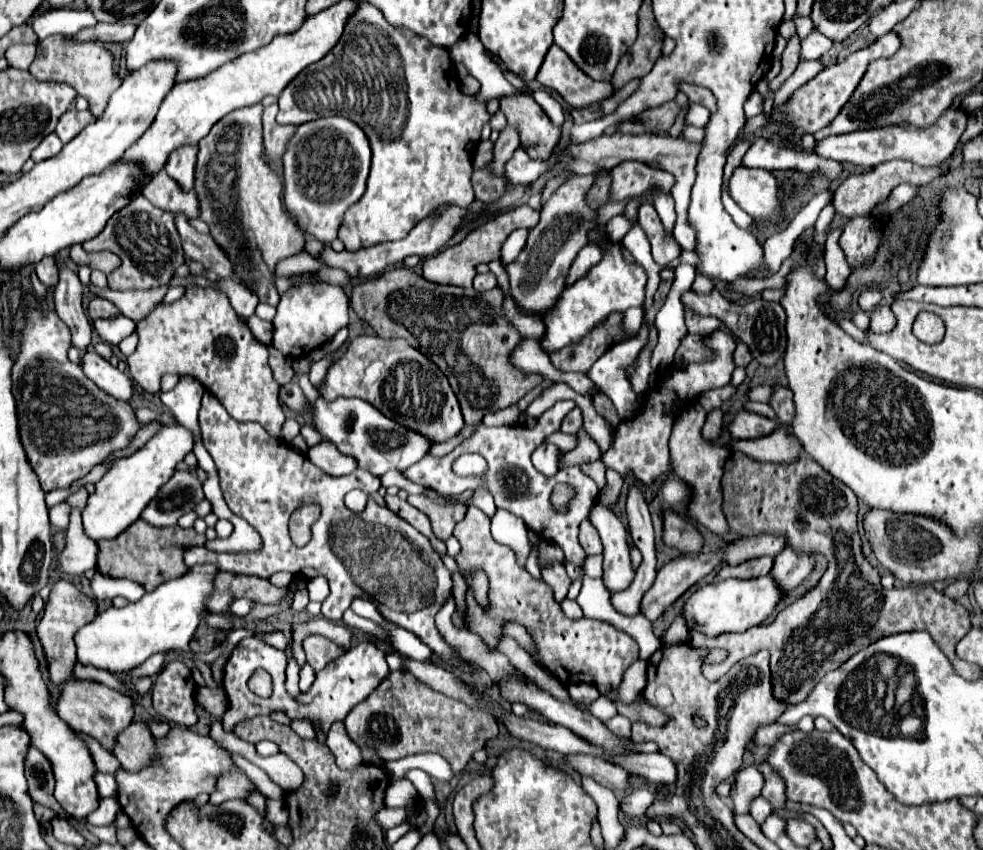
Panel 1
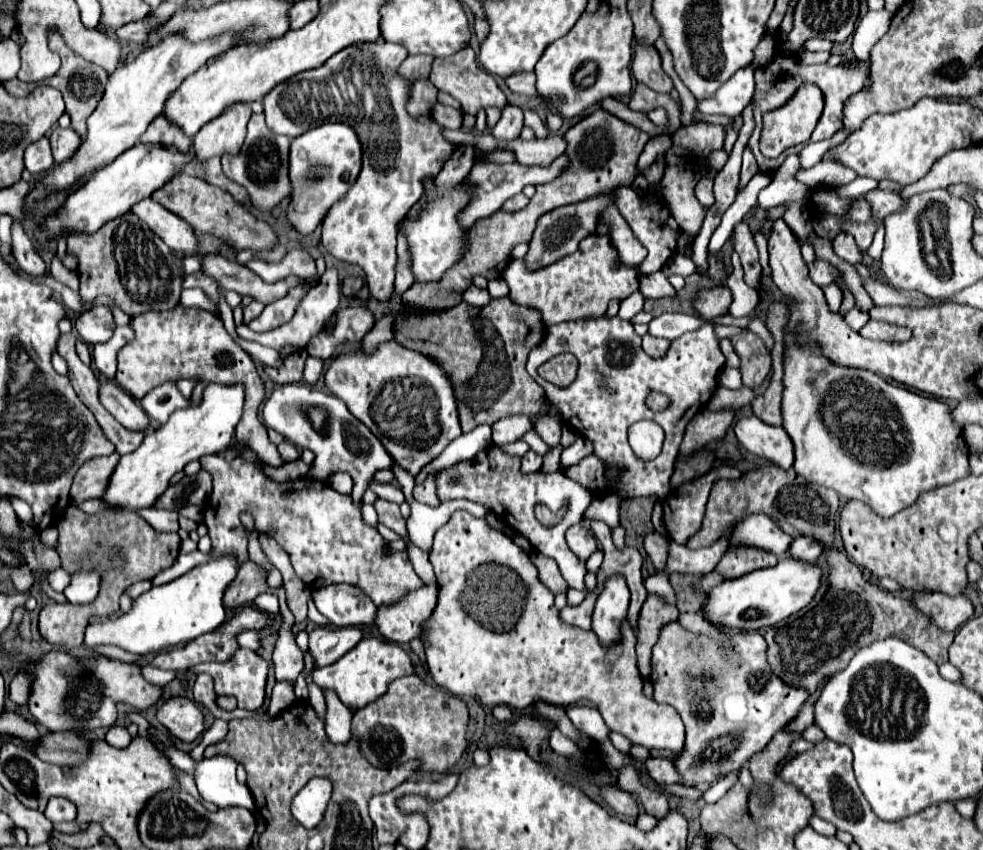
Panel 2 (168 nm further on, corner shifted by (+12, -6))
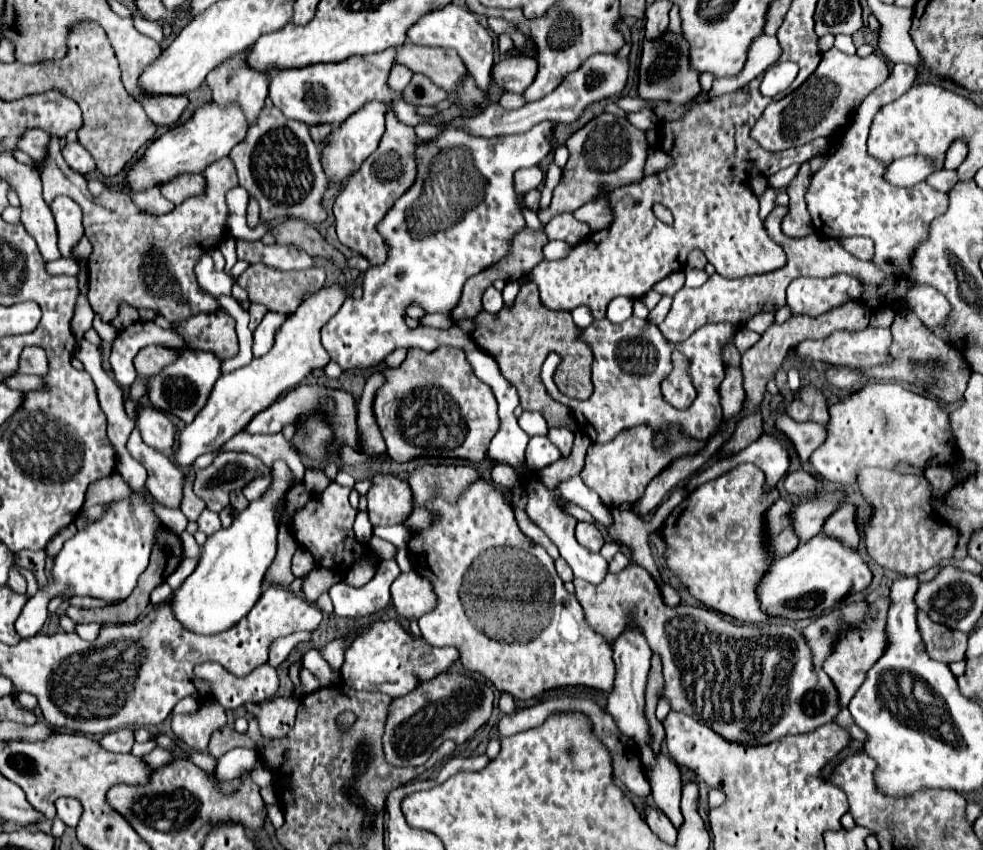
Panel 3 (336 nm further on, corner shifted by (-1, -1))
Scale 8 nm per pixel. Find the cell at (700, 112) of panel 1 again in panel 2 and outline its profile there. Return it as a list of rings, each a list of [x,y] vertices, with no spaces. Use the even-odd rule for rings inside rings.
[[[746,66],[726,82],[712,98],[706,98],[700,102],[702,114],[720,114],[720,116],[738,116],[752,98],[754,92],[754,78],[752,78],[752,66]]]

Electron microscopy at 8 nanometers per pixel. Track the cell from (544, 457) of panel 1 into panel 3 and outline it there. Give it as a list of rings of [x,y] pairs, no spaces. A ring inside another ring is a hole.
[[[531,437],[525,453],[525,465],[529,471],[541,471],[543,467],[555,463],[559,457],[559,449],[551,445],[547,437]]]

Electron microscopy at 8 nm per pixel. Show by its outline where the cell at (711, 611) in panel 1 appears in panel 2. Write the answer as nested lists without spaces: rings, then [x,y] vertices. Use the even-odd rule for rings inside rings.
[[[786,554],[772,568],[754,570],[740,578],[724,580],[722,584],[718,584],[710,592],[708,602],[704,604],[704,612],[710,622],[722,624],[730,630],[764,630],[806,608],[820,588],[820,578],[822,570],[818,568],[818,564],[808,564]]]

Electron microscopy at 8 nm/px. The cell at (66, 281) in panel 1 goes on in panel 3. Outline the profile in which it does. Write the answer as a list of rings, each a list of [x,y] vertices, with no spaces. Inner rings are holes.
[[[137,429],[131,431],[127,441],[129,453],[147,469],[147,489],[151,495],[167,507],[179,507],[181,487],[183,487],[183,471],[177,469],[169,457],[151,449],[139,435]]]

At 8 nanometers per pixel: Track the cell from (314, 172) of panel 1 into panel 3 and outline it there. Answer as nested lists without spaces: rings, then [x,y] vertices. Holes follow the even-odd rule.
[[[371,101],[325,137],[325,143],[321,145],[321,161],[329,183],[345,183],[353,173],[359,171],[361,163],[377,149],[385,131],[385,107],[385,103]]]

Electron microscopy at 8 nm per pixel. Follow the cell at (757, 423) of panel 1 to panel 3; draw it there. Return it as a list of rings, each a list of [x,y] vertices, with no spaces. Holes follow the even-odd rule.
[[[779,415],[775,419],[775,429],[781,431],[787,441],[793,445],[793,449],[797,451],[797,457],[801,459],[801,463],[805,463],[809,459],[809,455],[823,443],[825,439],[825,429],[819,423],[795,423],[791,417],[787,415]]]

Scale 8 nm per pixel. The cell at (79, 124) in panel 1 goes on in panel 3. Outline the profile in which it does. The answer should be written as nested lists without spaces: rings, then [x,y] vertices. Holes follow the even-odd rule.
[[[79,141],[65,143],[65,147],[63,147],[63,157],[65,157],[65,161],[69,163],[69,167],[75,169],[75,171],[81,173],[81,175],[87,175],[87,173],[93,173],[93,171],[95,171],[95,161],[93,161],[93,157],[79,145]]]

